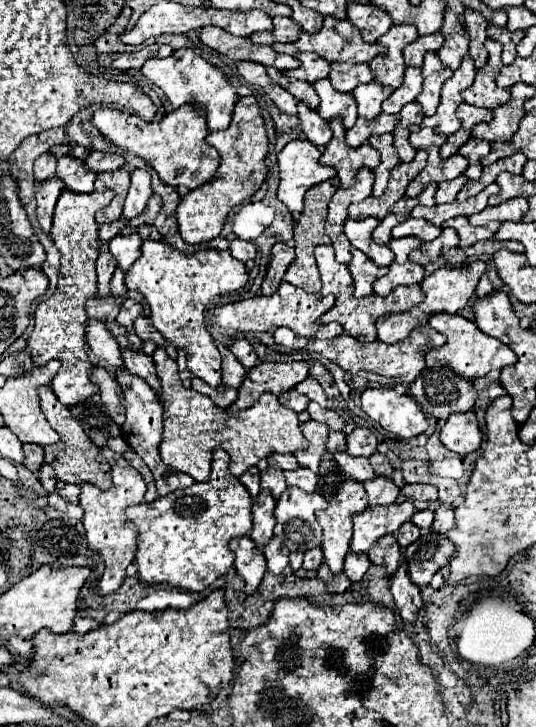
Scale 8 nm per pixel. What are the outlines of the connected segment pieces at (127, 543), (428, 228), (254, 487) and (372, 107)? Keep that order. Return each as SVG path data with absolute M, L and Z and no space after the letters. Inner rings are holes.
M114 466L114 484L108 490L100 490L96 486L90 486L90 482L82 484L82 494L80 494L80 506L84 508L84 528L86 528L86 536L88 536L88 544L92 550L96 550L106 564L104 576L100 580L100 594L112 594L120 588L124 576L126 576L126 568L134 562L136 556L136 538L138 538L138 528L128 522L124 510L136 502L144 502L144 494L146 494L146 484L140 476L140 472L132 466L120 468Z
M408 218L406 222L398 224L394 230L392 230L392 236L394 238L404 238L404 236L416 236L420 238L422 242L430 242L434 238L438 238L442 232L440 226L434 226L430 224L428 220L422 220L422 218Z
M254 466L254 468L248 470L248 472L244 472L244 476L240 478L240 482L248 488L250 496L256 498L258 492L260 492L260 470L258 470L258 466Z
M368 82L368 84L360 84L354 90L354 98L358 100L358 114L366 120L376 118L382 112L382 102L394 92L394 88L386 88L378 82Z

